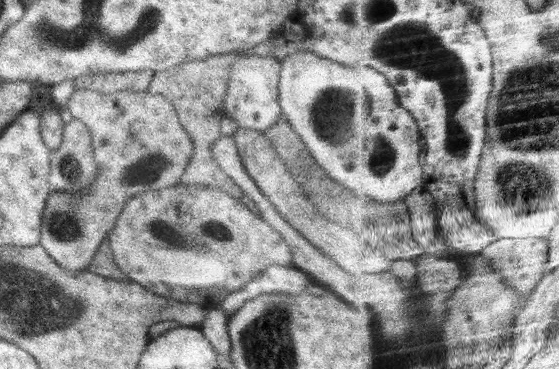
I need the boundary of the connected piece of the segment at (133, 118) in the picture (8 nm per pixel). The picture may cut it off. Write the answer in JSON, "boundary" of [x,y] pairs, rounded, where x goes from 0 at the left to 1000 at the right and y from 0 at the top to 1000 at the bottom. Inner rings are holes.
{"boundary":[[[136,238],[118,287],[107,293],[114,333],[131,317],[145,325],[163,358],[175,472],[150,518],[132,528],[89,520],[89,537],[82,542],[68,664],[104,721],[118,732],[156,732],[175,669],[218,577],[222,547],[258,520],[311,507],[324,493],[347,417],[345,385],[297,257],[272,249],[229,238],[186,255]]]}

